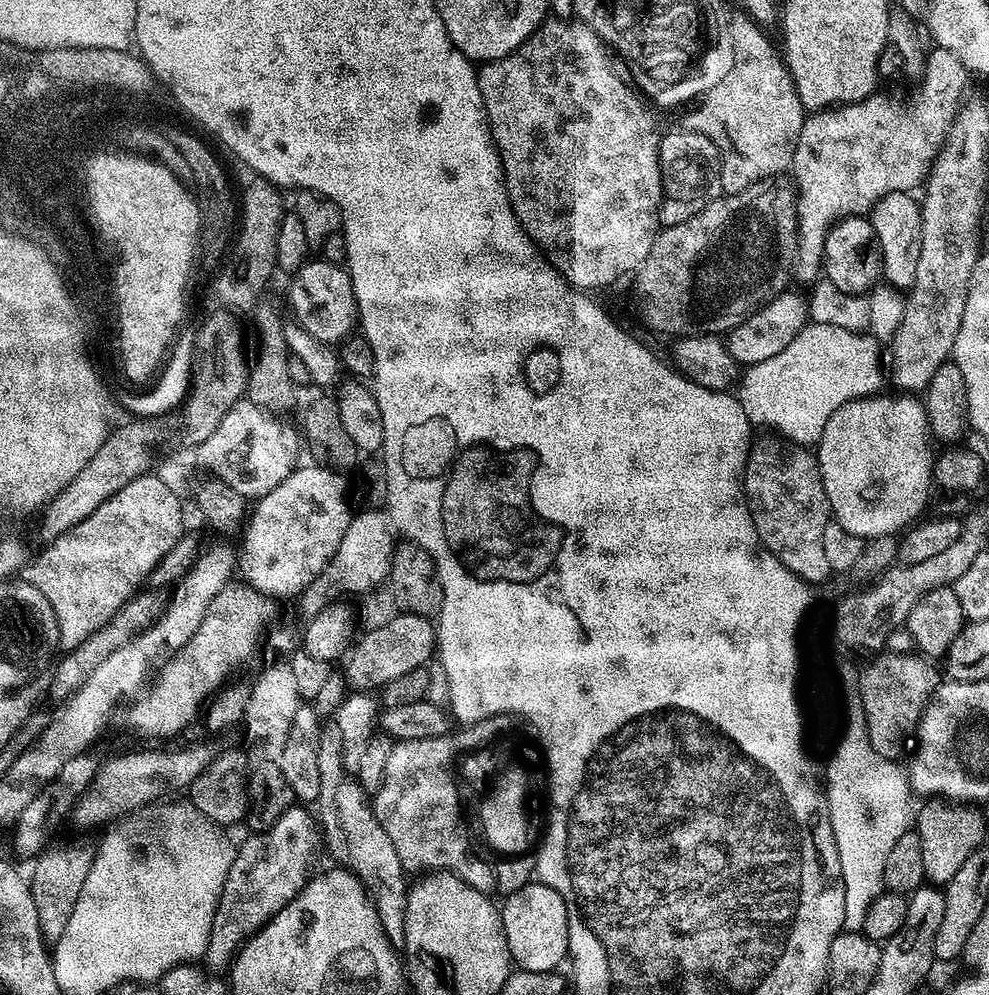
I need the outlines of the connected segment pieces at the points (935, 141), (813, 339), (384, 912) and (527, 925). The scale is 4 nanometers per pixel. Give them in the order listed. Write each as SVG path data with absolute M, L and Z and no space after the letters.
M933 47L932 57L927 57L922 72L924 89L909 104L895 104L888 96L873 94L856 104L831 108L827 112L814 112L805 119L798 146L794 150L791 175L799 189L796 210L800 214L800 255L799 259L808 264L819 265L824 258L826 234L840 220L848 216L864 216L871 213L883 196L892 192L911 193L927 181L944 138L952 121L962 106L960 95L968 84L970 73L961 60L950 50Z
M809 322L794 342L782 350L782 354L774 354L774 358L766 358L766 362L758 362L747 369L746 375L738 384L738 399L742 410L746 410L746 418L757 429L773 428L781 432L785 441L801 446L812 446L819 441L822 430L826 430L826 422L830 422L830 414L851 400L862 400L881 391L880 388L880 348L877 337L864 332L842 330L842 326L826 326Z
M334 718L321 721L318 748L318 772L321 789L316 801L316 814L321 826L325 849L332 854L339 867L344 867L367 889L392 947L403 949L405 942L405 910L408 905L410 886L404 870L391 845L386 830L378 822L375 807L359 781L348 771L342 754L342 730Z
M539 882L522 886L522 890L509 892L500 908L506 942L517 969L551 972L559 969L568 956L568 911L558 890Z

